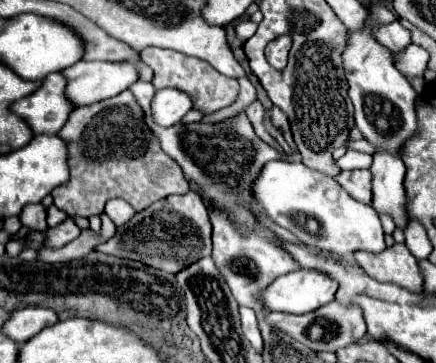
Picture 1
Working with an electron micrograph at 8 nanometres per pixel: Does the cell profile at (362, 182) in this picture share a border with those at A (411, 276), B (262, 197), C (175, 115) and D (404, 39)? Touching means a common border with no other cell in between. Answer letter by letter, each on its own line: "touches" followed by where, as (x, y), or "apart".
A: apart
B: touches (349, 194)
C: apart
D: apart

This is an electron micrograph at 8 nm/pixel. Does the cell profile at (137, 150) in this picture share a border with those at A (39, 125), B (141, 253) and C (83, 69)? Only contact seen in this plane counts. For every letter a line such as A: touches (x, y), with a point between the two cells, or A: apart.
A: touches (65, 121)
B: touches (164, 198)
C: touches (101, 100)

